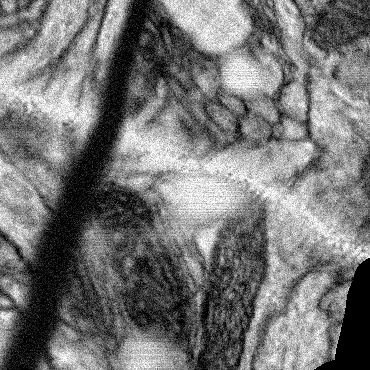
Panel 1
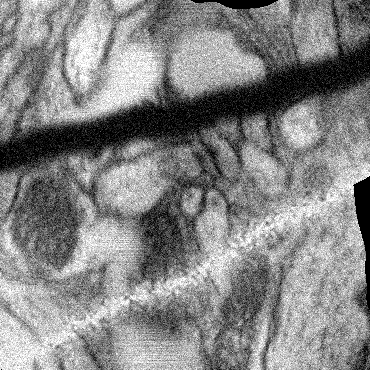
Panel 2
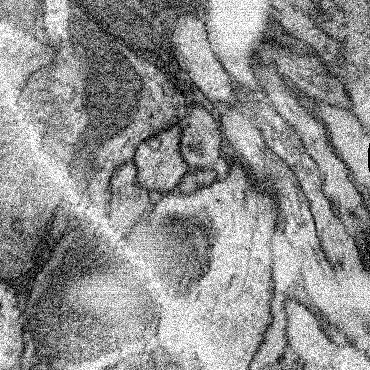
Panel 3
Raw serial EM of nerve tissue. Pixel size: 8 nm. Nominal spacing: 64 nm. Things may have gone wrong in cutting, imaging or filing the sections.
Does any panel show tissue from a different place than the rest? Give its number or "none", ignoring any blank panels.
3

